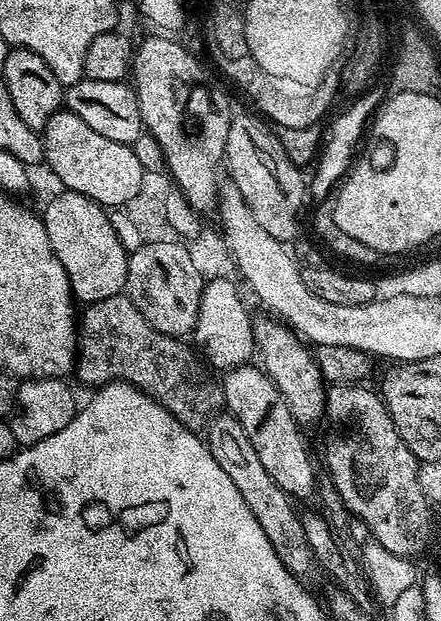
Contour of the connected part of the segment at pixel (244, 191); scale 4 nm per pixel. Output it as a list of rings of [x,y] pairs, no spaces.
[[[232,115],[229,126],[229,138],[225,142],[225,168],[231,171],[230,183],[241,190],[241,198],[245,198],[245,206],[253,210],[253,218],[265,229],[272,238],[284,242],[291,242],[291,239],[299,232],[299,211],[303,208],[303,194],[305,198],[305,176],[301,173],[300,165],[289,162],[285,150],[281,150],[279,133],[266,119],[255,116]]]

